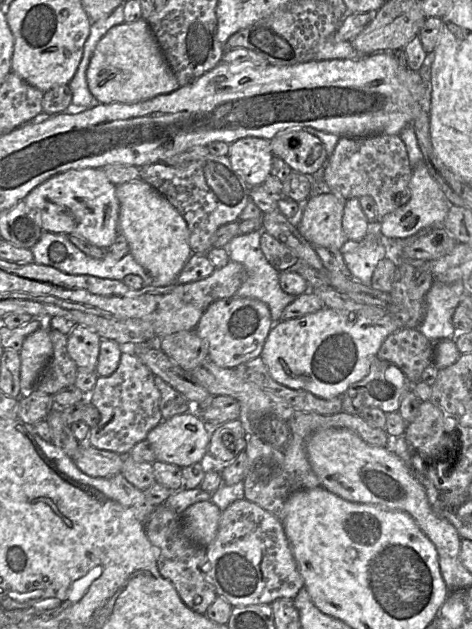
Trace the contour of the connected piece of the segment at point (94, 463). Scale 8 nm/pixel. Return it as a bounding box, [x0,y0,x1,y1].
[72,443,123,477]

